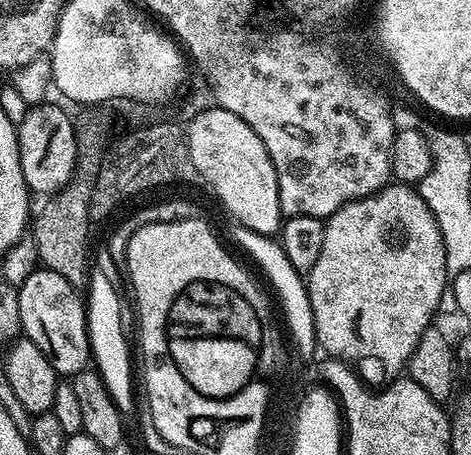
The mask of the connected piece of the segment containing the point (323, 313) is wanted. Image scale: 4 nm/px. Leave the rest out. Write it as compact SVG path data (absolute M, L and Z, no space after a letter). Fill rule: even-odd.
M394 181L388 183L380 191L366 195L364 199L354 199L353 202L346 203L341 209L337 209L337 213L330 215L325 222L327 225L325 242L321 244L321 253L317 256L317 265L313 265L313 269L305 277L309 301L312 302L318 346L323 351L324 349L327 350L326 354L330 358L341 359L344 363L350 365L354 374L362 379L364 384L379 389L400 378L401 372L411 359L413 349L417 349L417 341L421 341L421 337L432 326L431 318L434 317L435 310L440 310L443 296L448 294L449 272L447 269L445 241L441 235L441 229L429 209L429 205L425 205L425 201L419 196L418 190L414 186Z

